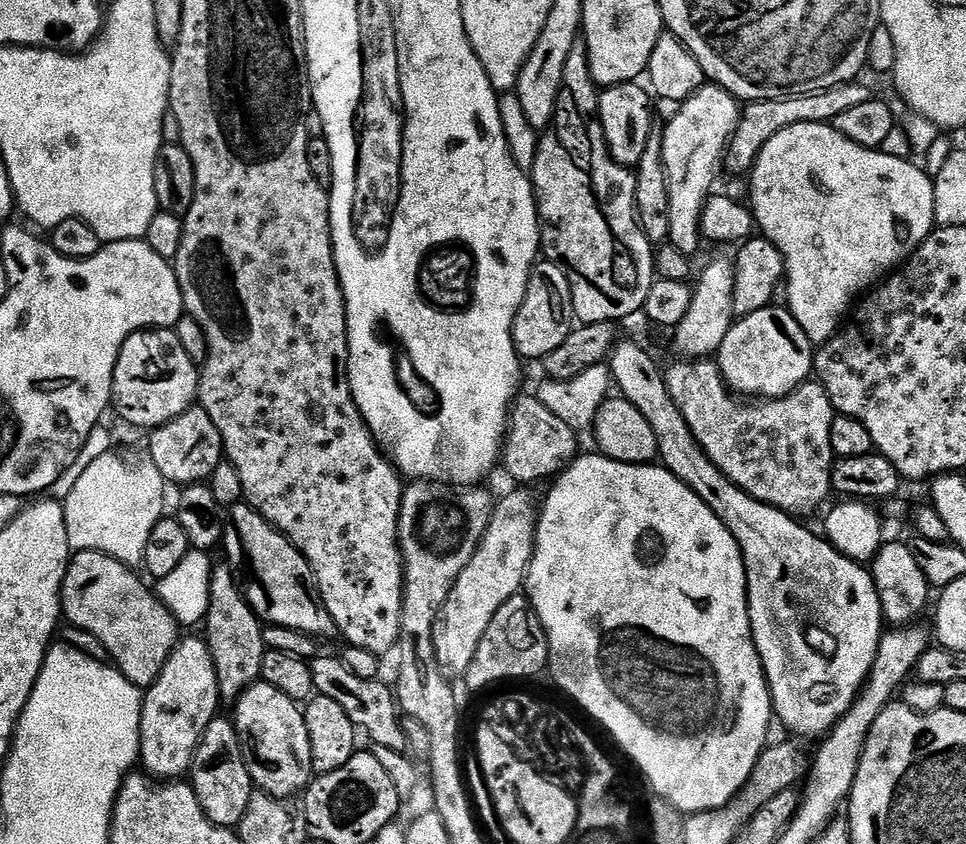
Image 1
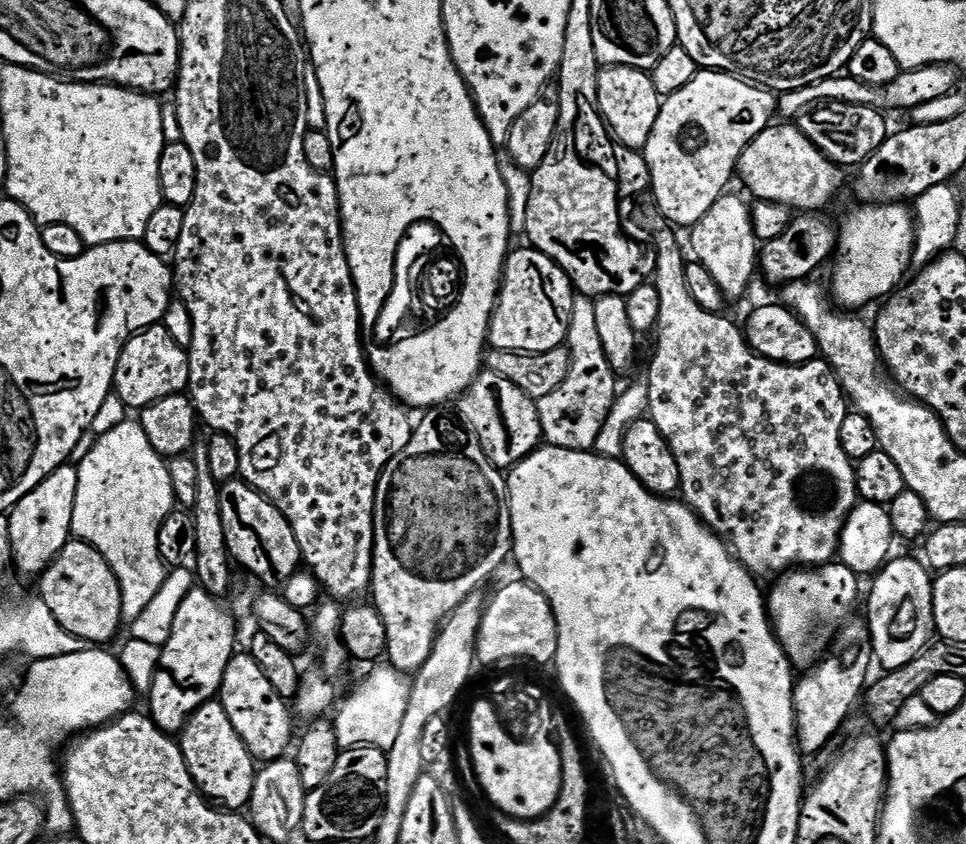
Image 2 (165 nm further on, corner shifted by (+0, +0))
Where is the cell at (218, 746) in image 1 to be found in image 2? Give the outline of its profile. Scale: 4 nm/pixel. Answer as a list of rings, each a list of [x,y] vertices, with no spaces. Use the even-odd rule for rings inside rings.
[[[219,699],[207,700],[188,719],[178,743],[196,787],[213,805],[224,810],[244,810],[251,805],[258,764],[246,742],[238,738],[238,730],[234,730],[234,722],[230,722],[230,714],[226,714]]]

